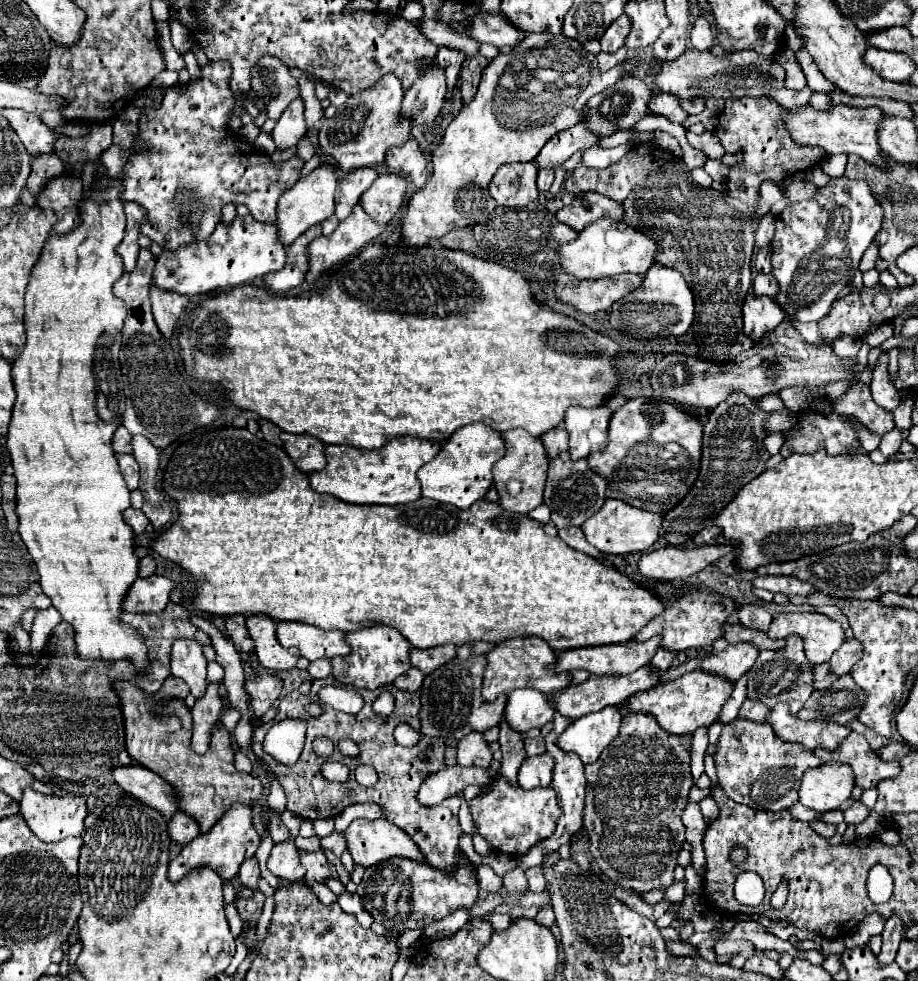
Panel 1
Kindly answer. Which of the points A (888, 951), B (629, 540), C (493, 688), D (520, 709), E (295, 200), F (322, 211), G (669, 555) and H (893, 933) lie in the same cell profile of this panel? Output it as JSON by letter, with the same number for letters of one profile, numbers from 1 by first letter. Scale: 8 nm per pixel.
{"A":1,"B":2,"C":3,"D":4,"E":5,"F":5,"G":6,"H":1}

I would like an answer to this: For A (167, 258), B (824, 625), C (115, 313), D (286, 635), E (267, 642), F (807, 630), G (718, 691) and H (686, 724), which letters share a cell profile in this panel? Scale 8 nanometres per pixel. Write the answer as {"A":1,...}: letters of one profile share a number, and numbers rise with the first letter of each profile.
{"A":1,"B":2,"C":3,"D":4,"E":5,"F":2,"G":6,"H":6}

